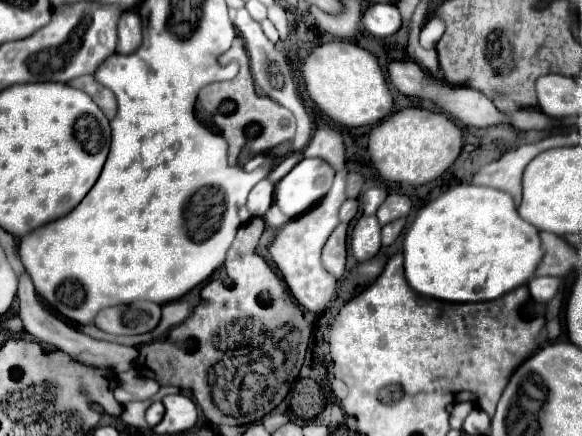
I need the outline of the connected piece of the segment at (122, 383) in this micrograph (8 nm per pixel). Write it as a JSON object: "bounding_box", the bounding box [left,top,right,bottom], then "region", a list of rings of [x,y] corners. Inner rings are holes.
{"bounding_box":[115,370,159,404],"region":[[[129,370],[129,372],[123,372],[119,376],[119,386],[115,388],[115,398],[121,402],[121,404],[127,404],[127,402],[149,400],[153,398],[157,392],[159,392],[159,382],[153,380],[153,378],[145,378],[141,376],[137,370]]]}

